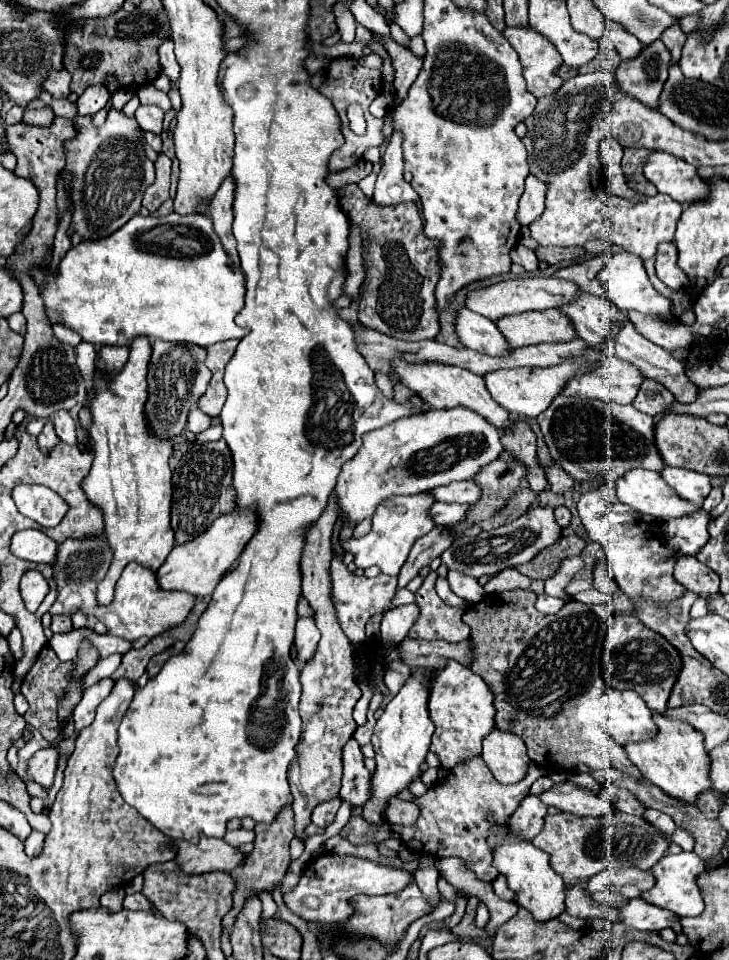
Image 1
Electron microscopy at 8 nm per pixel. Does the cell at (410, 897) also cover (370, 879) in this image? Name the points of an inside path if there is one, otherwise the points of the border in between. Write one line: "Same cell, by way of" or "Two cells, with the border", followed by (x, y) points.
Two cells, with the border (338, 925), (345, 923), (354, 914), (352, 901), (355, 896), (359, 894), (388, 896), (389, 894), (402, 892), (407, 886), (414, 883)

